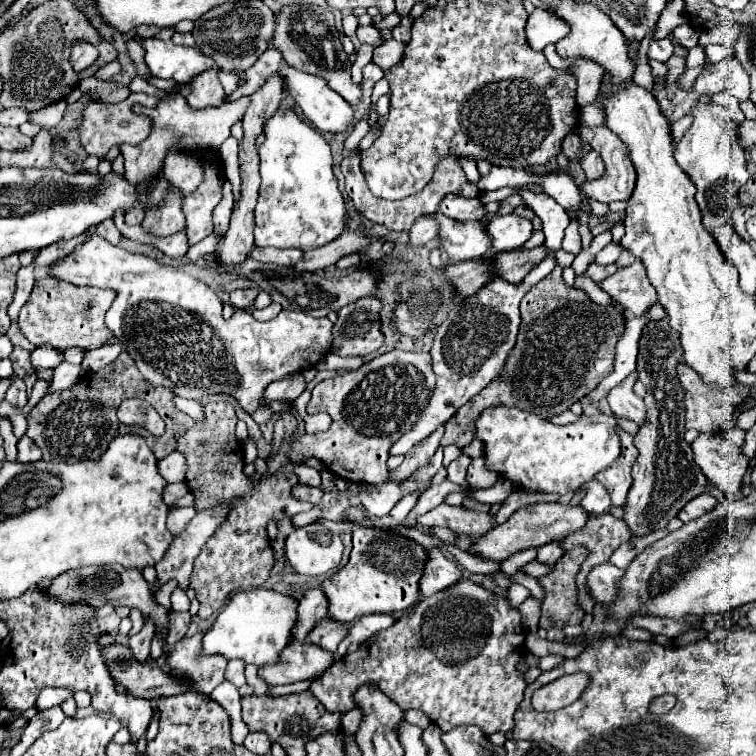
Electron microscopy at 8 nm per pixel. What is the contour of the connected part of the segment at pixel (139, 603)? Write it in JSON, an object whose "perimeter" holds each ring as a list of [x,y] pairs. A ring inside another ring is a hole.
{"perimeter":[[[103,565],[103,567],[83,567],[83,569],[73,569],[67,571],[51,581],[47,591],[61,601],[67,603],[87,603],[93,607],[103,607],[105,603],[111,603],[113,607],[125,605],[131,609],[139,609],[143,619],[151,619],[155,623],[155,635],[159,635],[163,655],[167,657],[167,651],[171,651],[171,645],[167,643],[167,629],[169,629],[169,611],[157,603],[157,599],[151,593],[151,585],[143,579],[141,571],[125,569],[121,565]]]}

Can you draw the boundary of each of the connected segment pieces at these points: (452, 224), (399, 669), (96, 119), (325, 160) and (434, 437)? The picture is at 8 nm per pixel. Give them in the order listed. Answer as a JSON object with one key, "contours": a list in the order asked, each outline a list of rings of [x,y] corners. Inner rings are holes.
{"contours":[[[[439,211],[435,213],[435,219],[439,219],[441,251],[445,251],[451,261],[471,261],[491,253],[491,239],[487,237],[485,227],[477,221],[459,223],[455,219],[447,219]]],[[[463,579],[455,587],[449,587],[433,597],[421,597],[421,601],[411,607],[393,627],[379,631],[359,645],[351,655],[339,659],[327,675],[311,683],[309,691],[327,707],[327,711],[347,713],[355,709],[355,691],[361,685],[377,685],[391,701],[395,701],[403,711],[421,709],[429,719],[445,733],[451,727],[463,723],[477,725],[485,735],[497,731],[507,733],[513,729],[513,713],[523,701],[523,691],[527,687],[525,677],[517,669],[525,653],[525,631],[521,625],[521,615],[507,605],[503,595],[495,595],[481,585]],[[375,643],[379,647],[381,659],[375,659]]],[[[131,93],[123,103],[91,103],[87,105],[81,121],[81,143],[89,155],[103,158],[115,144],[141,143],[151,129],[151,119],[147,115],[137,115],[133,111],[133,105],[139,103],[143,107],[155,107],[157,97],[145,95],[145,93]]],[[[279,109],[265,123],[265,143],[259,147],[261,187],[255,207],[255,245],[277,249],[317,249],[347,229],[345,201],[333,175],[331,149],[325,139],[293,111]]],[[[439,427],[435,433],[431,433],[423,443],[415,445],[409,453],[407,459],[393,471],[389,471],[389,481],[391,483],[403,483],[403,479],[407,479],[407,475],[415,475],[415,471],[419,471],[419,467],[427,467],[427,463],[431,463],[431,455],[435,453],[435,449],[439,447],[439,441],[443,437],[443,427]]]]}

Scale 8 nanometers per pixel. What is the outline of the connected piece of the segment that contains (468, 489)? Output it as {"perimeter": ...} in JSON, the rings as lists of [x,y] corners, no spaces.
{"perimeter":[[[461,455],[461,457],[457,457],[451,465],[447,467],[447,479],[452,482],[457,483],[457,485],[461,485],[461,489],[463,489],[463,493],[467,493],[467,495],[471,495],[471,493],[475,493],[479,487],[471,487],[469,483],[467,483],[467,467],[469,467],[469,463],[471,463],[471,457],[467,457],[467,455]]]}

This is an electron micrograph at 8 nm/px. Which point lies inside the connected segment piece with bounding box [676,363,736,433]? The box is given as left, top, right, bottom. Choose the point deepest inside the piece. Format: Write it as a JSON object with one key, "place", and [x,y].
{"place":[705,409]}

